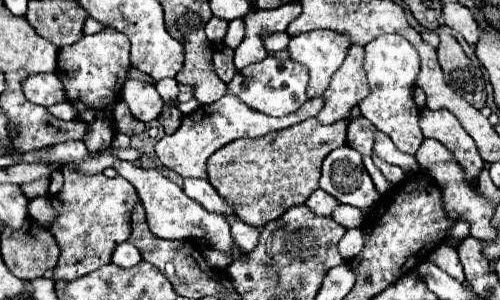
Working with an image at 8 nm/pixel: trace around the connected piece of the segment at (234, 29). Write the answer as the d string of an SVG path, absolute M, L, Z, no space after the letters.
M233 20L233 22L229 22L227 34L225 34L225 38L223 38L223 44L235 50L235 48L241 44L243 36L245 36L245 26L243 26L243 20Z

